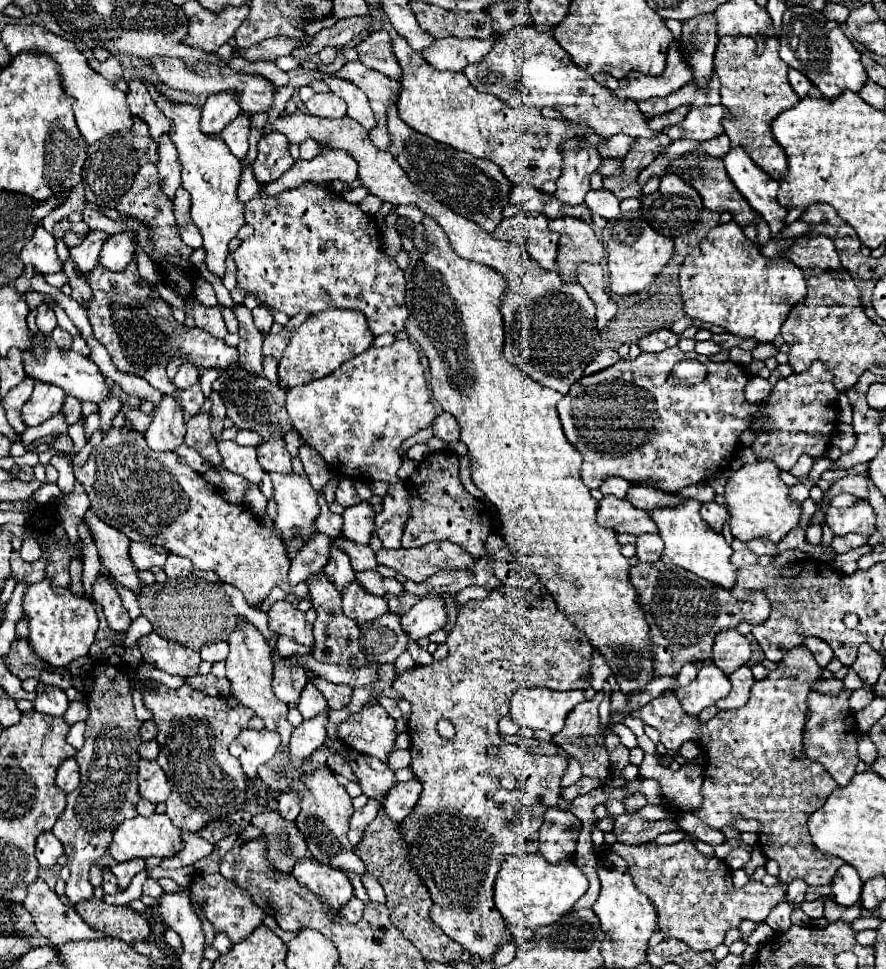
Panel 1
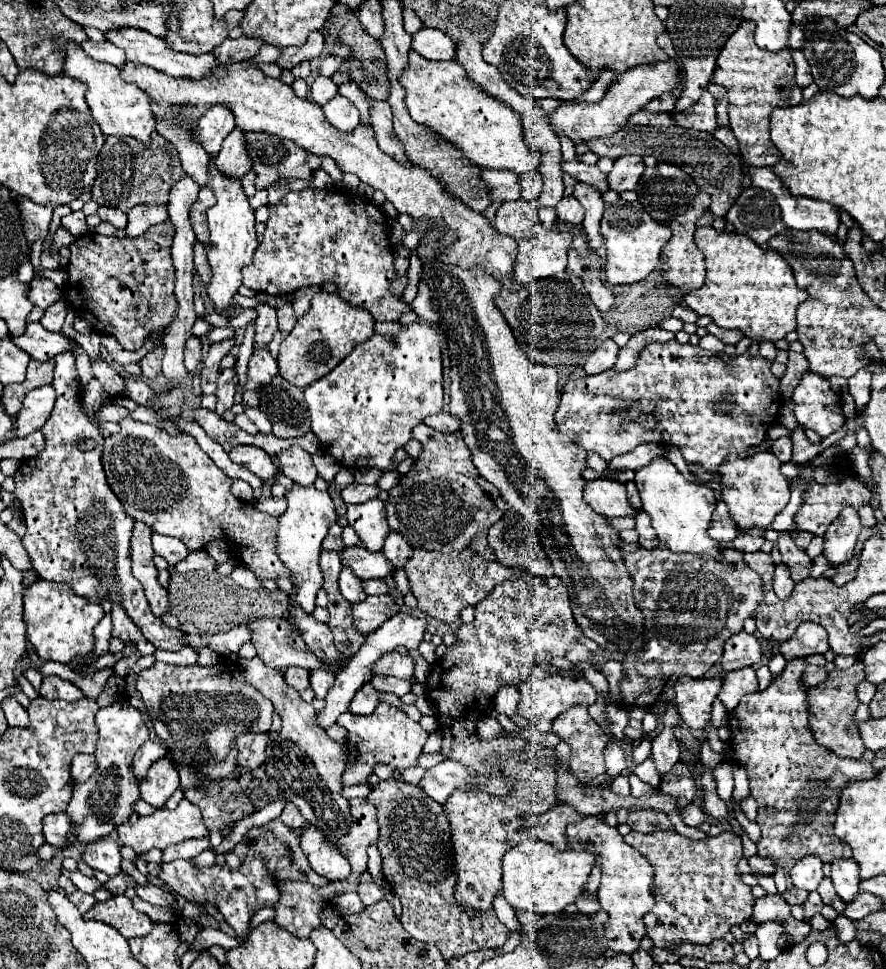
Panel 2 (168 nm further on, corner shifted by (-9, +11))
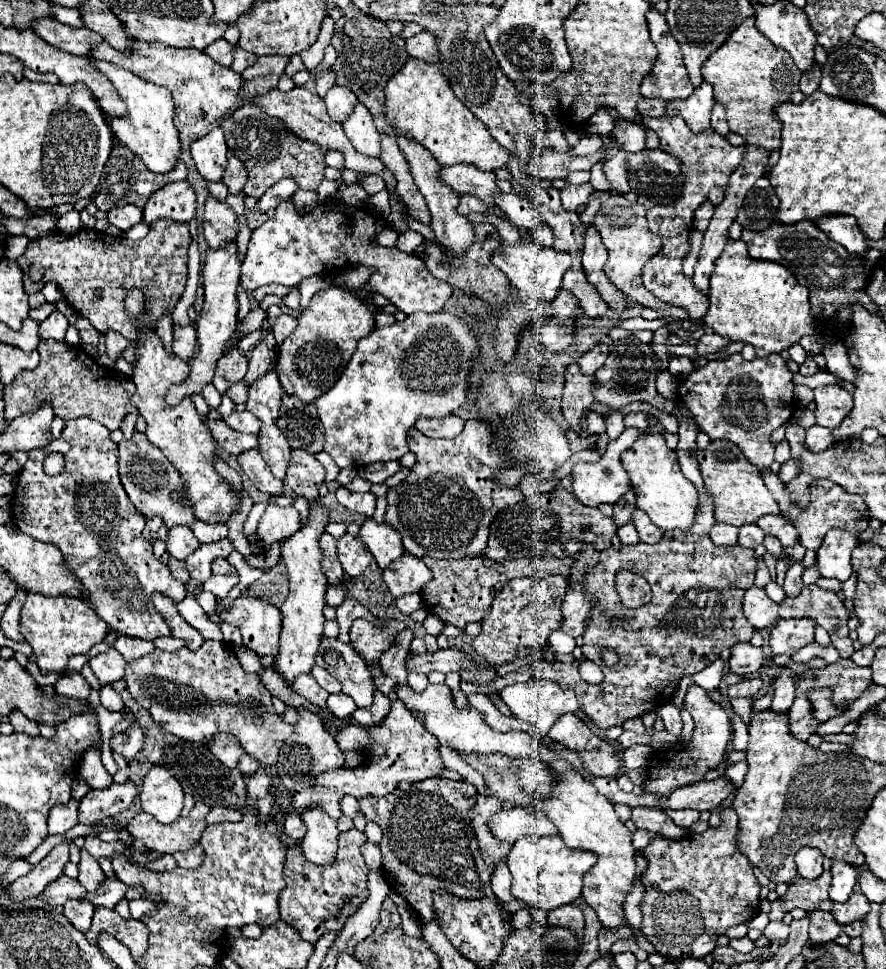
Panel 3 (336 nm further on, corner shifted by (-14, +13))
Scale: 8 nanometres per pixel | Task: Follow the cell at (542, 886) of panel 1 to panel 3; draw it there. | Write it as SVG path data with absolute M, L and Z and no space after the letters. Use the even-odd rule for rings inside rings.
M560 835L550 837L522 837L514 843L508 855L508 869L512 873L512 895L542 911L552 911L560 905L568 905L582 895L582 877L596 863L596 855L590 851L576 851L566 847Z

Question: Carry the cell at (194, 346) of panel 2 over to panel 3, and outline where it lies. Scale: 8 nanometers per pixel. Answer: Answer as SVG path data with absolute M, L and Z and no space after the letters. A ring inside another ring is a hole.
M176 327L174 329L174 343L172 343L172 351L184 359L186 363L192 361L194 353L196 353L196 329L194 327Z

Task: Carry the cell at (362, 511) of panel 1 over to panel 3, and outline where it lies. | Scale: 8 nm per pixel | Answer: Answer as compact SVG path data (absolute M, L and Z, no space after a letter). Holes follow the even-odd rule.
M366 517L360 527L360 539L374 555L380 569L404 553L400 533L390 523L376 523L374 517Z

